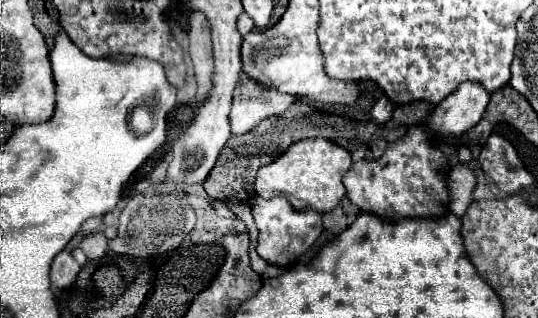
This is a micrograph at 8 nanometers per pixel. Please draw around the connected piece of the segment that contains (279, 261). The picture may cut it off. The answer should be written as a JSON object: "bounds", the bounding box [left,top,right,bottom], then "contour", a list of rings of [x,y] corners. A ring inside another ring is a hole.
{"bounds":[252,197,322,267],"contour":[[[254,197],[252,201],[252,213],[254,213],[254,221],[256,227],[260,231],[258,235],[258,255],[272,263],[272,265],[280,265],[280,267],[288,267],[296,257],[300,257],[322,233],[322,217],[312,211],[312,209],[300,209],[296,211],[288,199],[284,197],[272,197],[268,201]]]}

